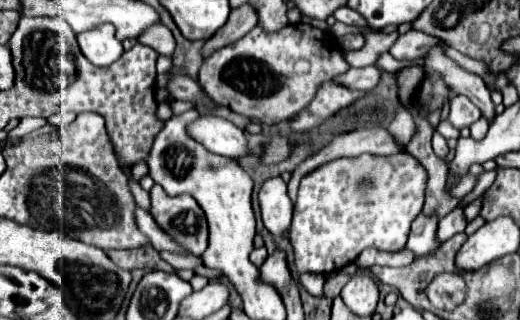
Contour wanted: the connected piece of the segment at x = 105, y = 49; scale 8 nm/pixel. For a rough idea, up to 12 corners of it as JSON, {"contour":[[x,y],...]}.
{"contour":[[114,27],[78,35],[78,45],[94,65],[110,65],[124,53]]}

